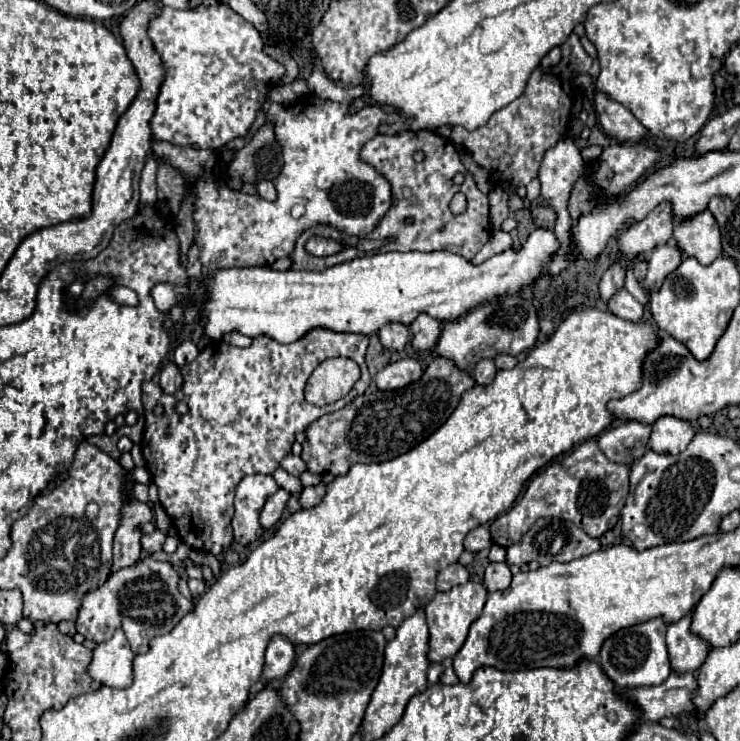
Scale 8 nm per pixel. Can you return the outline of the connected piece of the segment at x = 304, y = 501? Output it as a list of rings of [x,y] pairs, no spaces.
[[[320,482],[318,486],[304,488],[304,490],[302,490],[302,496],[300,496],[300,504],[302,504],[302,508],[314,508],[316,504],[322,502],[324,494],[326,494],[326,484],[324,484],[324,482]]]

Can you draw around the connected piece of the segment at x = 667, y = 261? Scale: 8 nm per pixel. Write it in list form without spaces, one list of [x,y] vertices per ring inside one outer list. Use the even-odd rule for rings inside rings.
[[[664,244],[664,246],[654,248],[648,258],[648,274],[642,282],[644,288],[648,292],[656,292],[662,286],[664,278],[670,272],[674,272],[680,266],[680,262],[682,262],[682,252],[676,246]]]

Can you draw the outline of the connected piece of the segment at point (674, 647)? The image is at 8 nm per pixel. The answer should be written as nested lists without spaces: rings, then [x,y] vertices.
[[[690,616],[668,626],[666,644],[668,644],[670,664],[676,674],[696,672],[708,656],[708,644],[698,636],[690,634]]]

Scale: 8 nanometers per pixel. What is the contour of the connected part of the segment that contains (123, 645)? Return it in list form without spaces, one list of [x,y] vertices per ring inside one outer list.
[[[118,630],[110,640],[96,646],[88,674],[110,688],[128,688],[132,684],[132,660],[134,652],[124,636]]]

